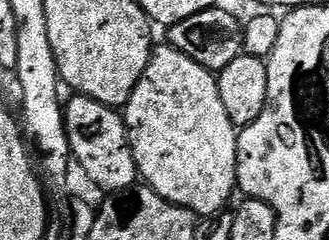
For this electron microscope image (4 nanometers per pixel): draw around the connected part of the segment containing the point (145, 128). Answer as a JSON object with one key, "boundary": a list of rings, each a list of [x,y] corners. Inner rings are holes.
{"boundary":[[[163,44],[163,46],[155,45],[148,60],[148,68],[144,68],[144,76],[140,76],[132,96],[126,102],[124,117],[126,120],[126,135],[130,137],[130,147],[138,165],[141,181],[145,185],[155,190],[160,196],[164,196],[164,200],[168,200],[177,206],[182,206],[186,210],[191,210],[199,219],[212,218],[215,214],[223,213],[229,207],[226,205],[229,204],[230,197],[236,194],[238,184],[239,127],[234,126],[232,120],[228,120],[228,112],[224,112],[224,100],[220,100],[220,88],[218,87],[215,71],[196,64],[196,60],[192,60],[189,56],[184,56],[184,52],[180,52],[175,46],[169,44]]]}

